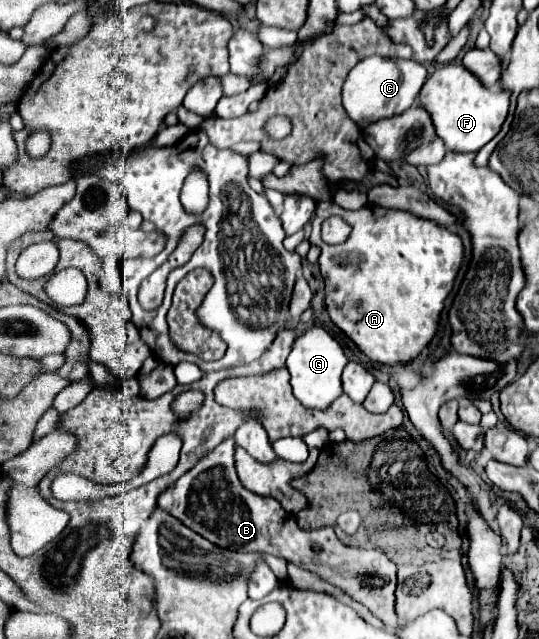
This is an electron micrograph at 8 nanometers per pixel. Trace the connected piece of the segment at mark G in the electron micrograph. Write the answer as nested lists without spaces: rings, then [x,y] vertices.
[[[310,327],[308,331],[304,331],[304,335],[300,335],[294,341],[294,347],[286,361],[286,367],[292,375],[290,383],[296,399],[310,409],[330,407],[330,403],[334,403],[334,399],[338,399],[338,395],[344,393],[340,375],[346,363],[348,363],[348,357],[344,353],[344,347],[330,335],[330,331],[322,327]]]

